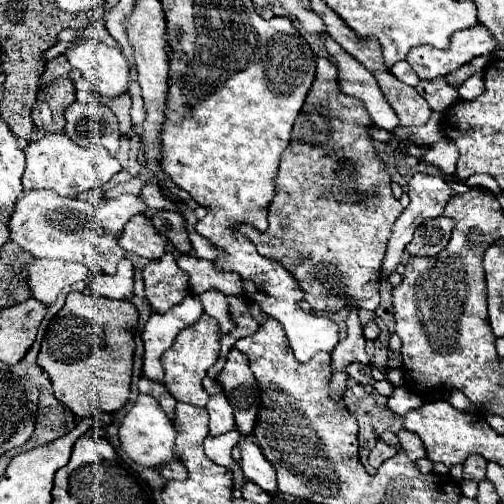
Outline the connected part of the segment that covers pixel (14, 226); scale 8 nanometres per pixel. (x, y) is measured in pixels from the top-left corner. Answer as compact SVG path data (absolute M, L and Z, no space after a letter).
M28 191L14 205L14 213L8 223L10 241L18 243L36 259L76 261L90 269L98 267L100 271L114 275L116 263L126 255L116 243L116 235L136 213L148 213L142 197L136 195L120 195L118 199L98 199L90 203L60 197L52 191Z

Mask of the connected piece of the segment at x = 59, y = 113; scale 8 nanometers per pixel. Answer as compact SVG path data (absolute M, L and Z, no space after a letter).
M56 79L56 83L44 87L38 93L36 105L32 107L32 121L36 129L42 129L46 133L62 133L64 131L64 111L74 103L74 83L68 79Z

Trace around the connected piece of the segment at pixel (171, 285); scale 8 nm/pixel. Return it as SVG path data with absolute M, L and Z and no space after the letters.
M164 253L144 267L144 291L146 301L158 313L166 313L190 295L188 275L176 267L176 257L172 253Z

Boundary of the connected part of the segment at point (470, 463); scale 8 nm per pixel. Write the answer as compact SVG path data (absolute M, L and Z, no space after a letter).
M472 455L464 461L462 465L462 479L468 479L468 481L476 481L480 483L484 477L486 477L486 461L480 459L480 455Z

